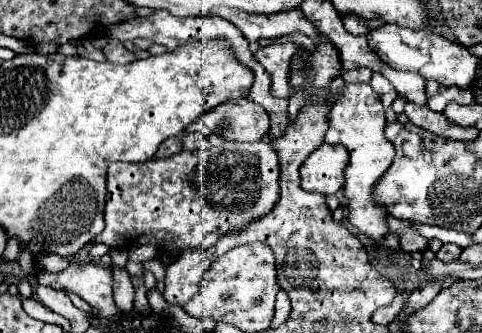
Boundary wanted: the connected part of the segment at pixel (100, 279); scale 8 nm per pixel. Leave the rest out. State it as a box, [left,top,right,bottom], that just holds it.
[37,263,121,317]

